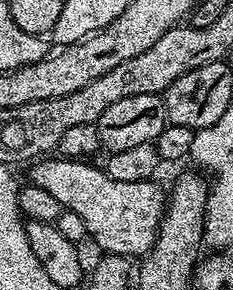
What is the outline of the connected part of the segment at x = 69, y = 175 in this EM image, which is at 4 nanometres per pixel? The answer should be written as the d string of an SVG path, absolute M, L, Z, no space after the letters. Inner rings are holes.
M43 157L34 164L30 182L34 186L53 193L65 211L72 211L85 221L85 229L90 242L100 247L100 252L108 255L123 255L126 257L142 257L151 250L159 232L159 226L167 209L167 195L158 187L155 181L113 181L102 166L94 167L94 162L62 157Z

